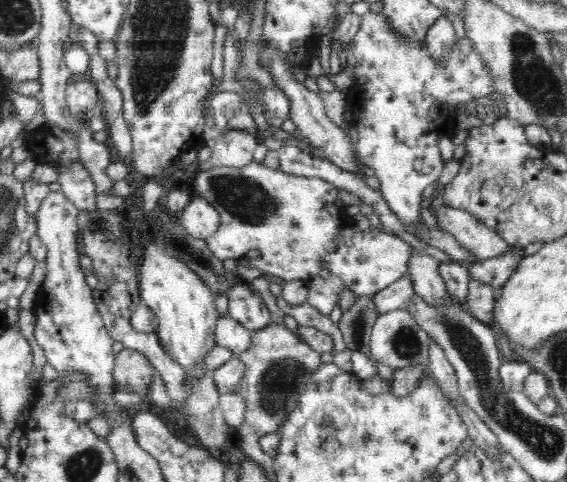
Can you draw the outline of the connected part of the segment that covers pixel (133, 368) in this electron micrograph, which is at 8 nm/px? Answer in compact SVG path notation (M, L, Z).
M124 348L116 354L113 383L125 392L146 398L156 372L154 365L140 351Z

